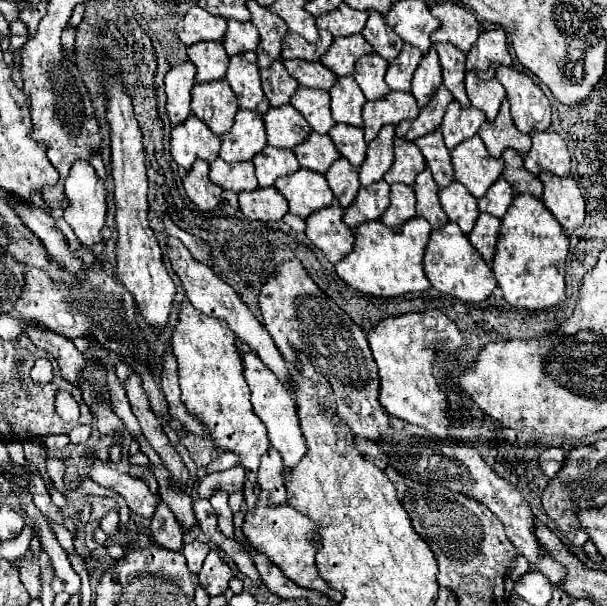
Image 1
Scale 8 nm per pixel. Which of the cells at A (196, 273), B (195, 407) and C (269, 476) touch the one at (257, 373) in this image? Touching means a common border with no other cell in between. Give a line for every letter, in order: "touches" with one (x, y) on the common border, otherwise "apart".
A: touches (272, 372)
B: touches (251, 403)
C: touches (279, 454)

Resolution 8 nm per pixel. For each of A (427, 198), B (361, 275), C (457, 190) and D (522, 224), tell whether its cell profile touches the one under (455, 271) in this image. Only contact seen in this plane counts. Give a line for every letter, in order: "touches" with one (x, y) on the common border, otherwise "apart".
A: touches (441, 225)
B: touches (422, 260)
C: touches (458, 227)
D: touches (494, 275)

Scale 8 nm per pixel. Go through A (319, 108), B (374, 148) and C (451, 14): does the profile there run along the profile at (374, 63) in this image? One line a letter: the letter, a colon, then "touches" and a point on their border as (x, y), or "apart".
A: apart
B: apart
C: apart

